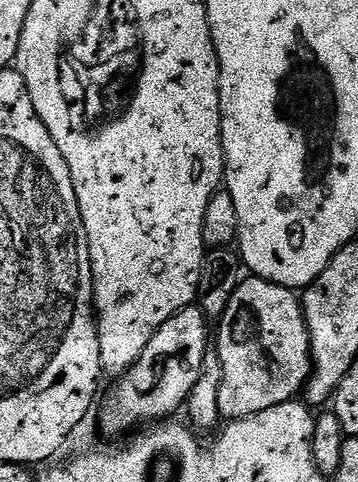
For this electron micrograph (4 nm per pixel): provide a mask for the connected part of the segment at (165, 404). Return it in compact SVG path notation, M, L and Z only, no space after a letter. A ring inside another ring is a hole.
M190 306L176 312L170 320L163 322L163 326L157 328L157 333L141 357L119 377L113 393L105 400L101 428L107 435L117 436L120 432L129 434L142 426L164 421L174 415L173 411L180 404L182 407L188 401L195 382L199 382L201 377L205 351L211 342L211 332L201 328L201 320L203 313L200 307Z

